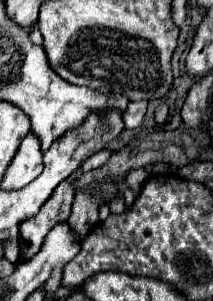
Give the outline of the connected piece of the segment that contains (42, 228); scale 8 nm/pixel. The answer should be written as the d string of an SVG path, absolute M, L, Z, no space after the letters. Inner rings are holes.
M64 180L62 184L58 184L58 188L54 190L54 196L50 196L50 200L40 208L40 212L36 216L32 216L30 220L22 222L20 226L20 262L32 258L38 248L42 246L42 240L46 238L46 234L56 226L68 220L70 216L70 208L74 202L74 186Z

